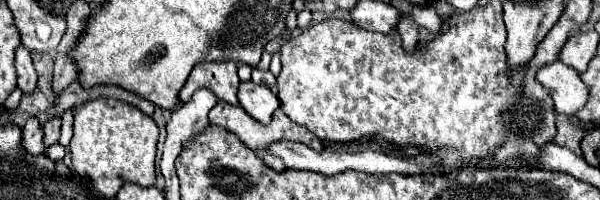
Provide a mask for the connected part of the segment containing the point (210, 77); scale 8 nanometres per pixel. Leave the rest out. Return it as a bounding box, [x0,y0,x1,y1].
[180,62,240,104]

